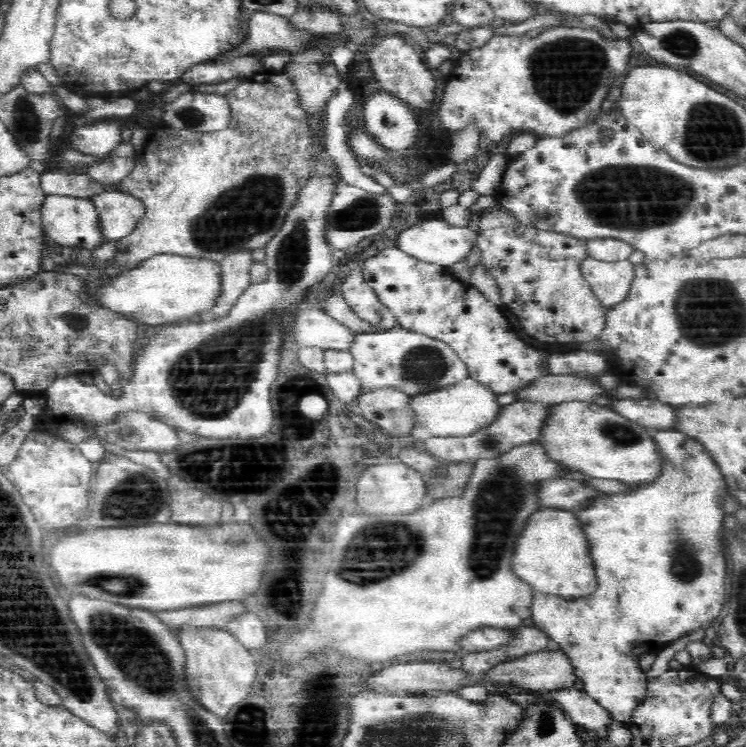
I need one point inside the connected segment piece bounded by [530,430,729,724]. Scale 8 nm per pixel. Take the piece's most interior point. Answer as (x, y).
(658, 550)

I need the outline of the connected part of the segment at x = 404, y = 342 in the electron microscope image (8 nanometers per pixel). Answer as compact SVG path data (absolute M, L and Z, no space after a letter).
M397 325L386 332L358 334L350 352L354 355L354 371L364 386L363 393L390 386L414 397L458 384L469 377L466 365L443 342L402 330Z

